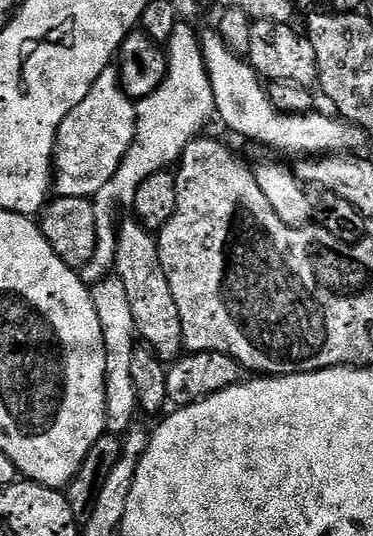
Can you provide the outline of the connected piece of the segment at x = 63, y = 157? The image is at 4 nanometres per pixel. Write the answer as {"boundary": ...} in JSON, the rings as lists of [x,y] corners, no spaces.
{"boundary":[[[110,66],[95,78],[87,98],[63,118],[53,147],[53,183],[58,197],[93,198],[119,170],[127,150],[133,145],[137,129],[137,110],[121,89],[116,67]]]}

